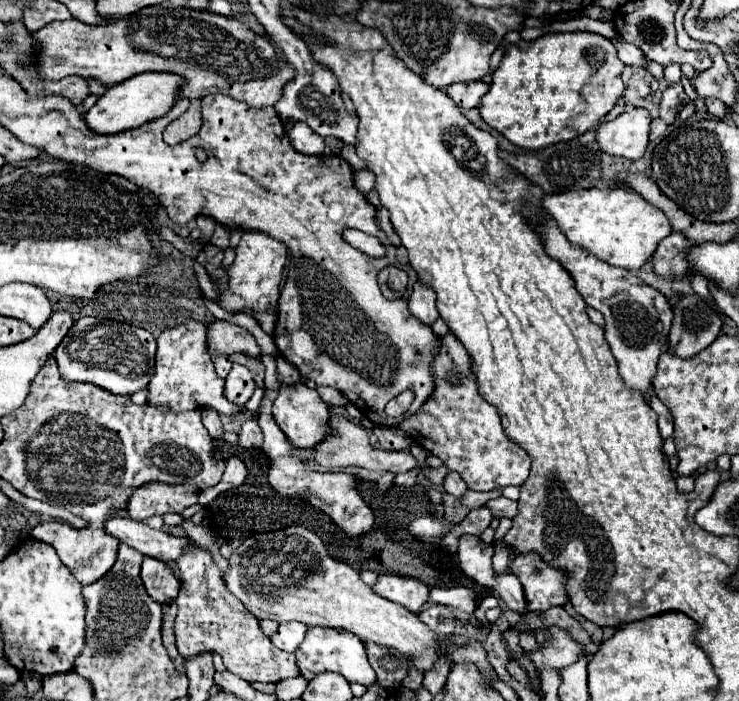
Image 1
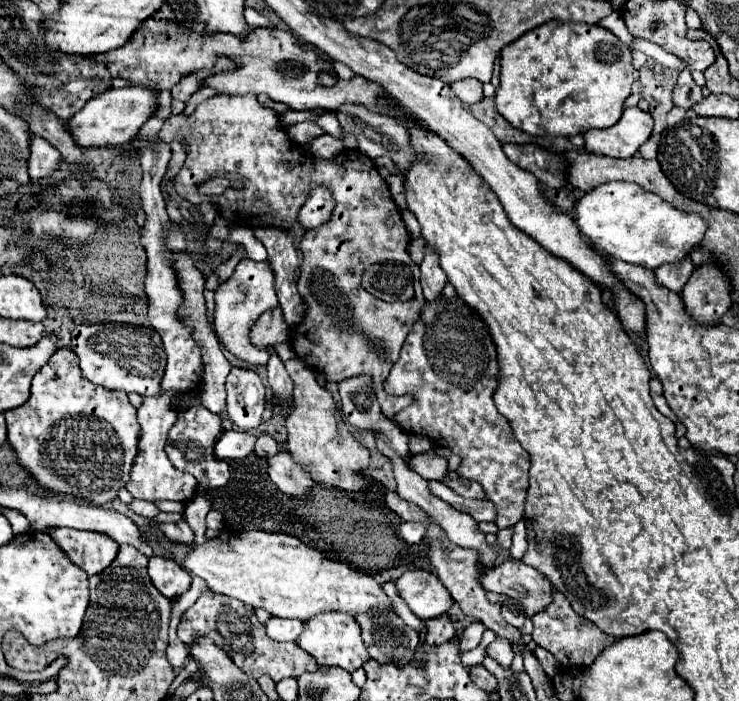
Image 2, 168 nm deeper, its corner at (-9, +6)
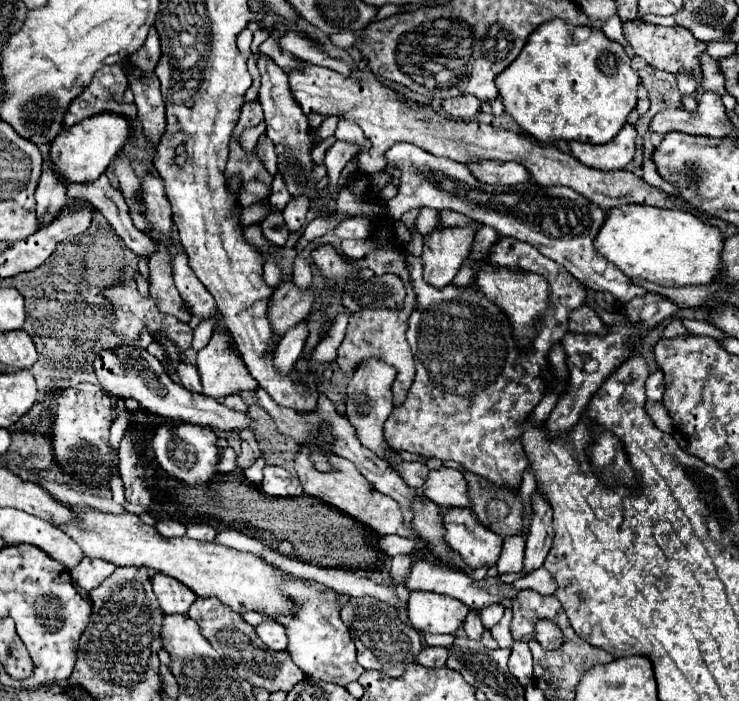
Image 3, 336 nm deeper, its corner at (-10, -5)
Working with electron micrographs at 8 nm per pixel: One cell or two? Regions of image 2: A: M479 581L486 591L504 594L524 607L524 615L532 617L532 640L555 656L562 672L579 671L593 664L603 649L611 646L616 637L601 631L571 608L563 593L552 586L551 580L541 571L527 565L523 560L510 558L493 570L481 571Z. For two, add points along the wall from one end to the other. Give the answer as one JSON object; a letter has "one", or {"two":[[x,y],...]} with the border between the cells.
{"A":{"two":[[554,588],[551,593],[551,602],[531,616]]}}

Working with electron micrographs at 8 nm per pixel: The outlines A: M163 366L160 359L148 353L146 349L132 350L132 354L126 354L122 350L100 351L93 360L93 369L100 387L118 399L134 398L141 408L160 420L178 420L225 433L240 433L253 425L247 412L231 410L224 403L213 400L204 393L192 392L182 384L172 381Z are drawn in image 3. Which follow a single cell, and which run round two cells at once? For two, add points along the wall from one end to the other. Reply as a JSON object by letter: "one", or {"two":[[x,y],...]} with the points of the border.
{"A":"one"}

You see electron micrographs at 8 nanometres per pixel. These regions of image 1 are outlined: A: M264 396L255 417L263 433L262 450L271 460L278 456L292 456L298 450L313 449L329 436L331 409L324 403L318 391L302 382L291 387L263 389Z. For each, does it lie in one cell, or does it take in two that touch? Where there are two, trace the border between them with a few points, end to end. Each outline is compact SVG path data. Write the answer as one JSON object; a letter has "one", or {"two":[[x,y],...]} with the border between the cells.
{"A":{"two":[[279,389],[276,398],[270,406],[272,416],[285,437],[299,449]]}}

